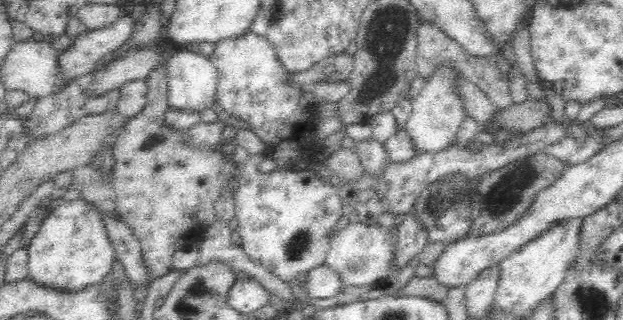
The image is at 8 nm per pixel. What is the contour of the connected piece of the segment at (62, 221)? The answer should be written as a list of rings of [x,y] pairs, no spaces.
[[[81,199],[49,211],[26,249],[29,280],[55,292],[77,293],[101,283],[116,260],[115,249],[99,213]]]

